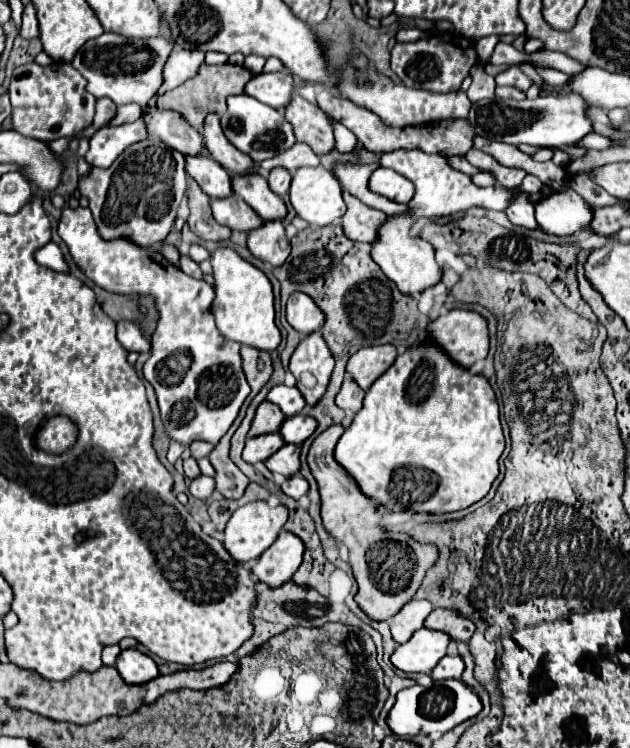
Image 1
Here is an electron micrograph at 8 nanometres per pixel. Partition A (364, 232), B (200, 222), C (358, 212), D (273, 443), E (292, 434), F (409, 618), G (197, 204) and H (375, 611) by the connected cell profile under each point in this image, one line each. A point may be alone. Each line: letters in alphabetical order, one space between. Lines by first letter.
A C
B G
D
E
F
H

